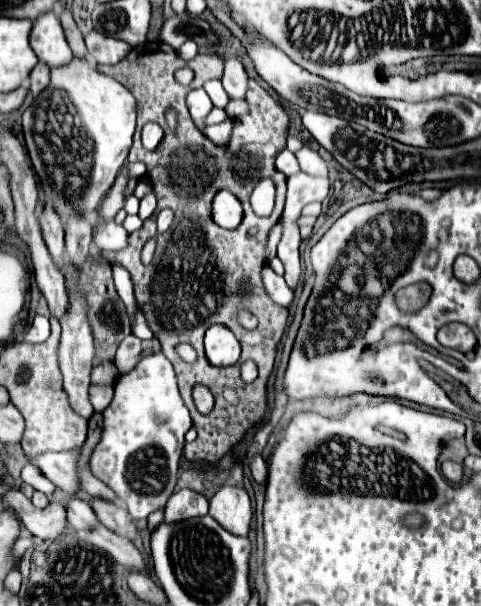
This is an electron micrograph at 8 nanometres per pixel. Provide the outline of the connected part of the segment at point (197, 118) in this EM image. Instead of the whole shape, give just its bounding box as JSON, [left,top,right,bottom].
[188,88,212,132]

